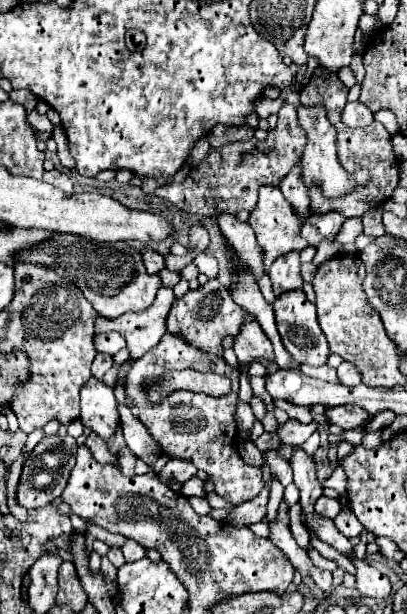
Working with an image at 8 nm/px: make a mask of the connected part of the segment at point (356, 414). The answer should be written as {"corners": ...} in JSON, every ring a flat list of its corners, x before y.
{"corners":[[336,406,336,408,328,408,328,412,326,412,326,422,336,424,344,430,360,426,366,418,368,418,366,410,362,410,358,406]]}

